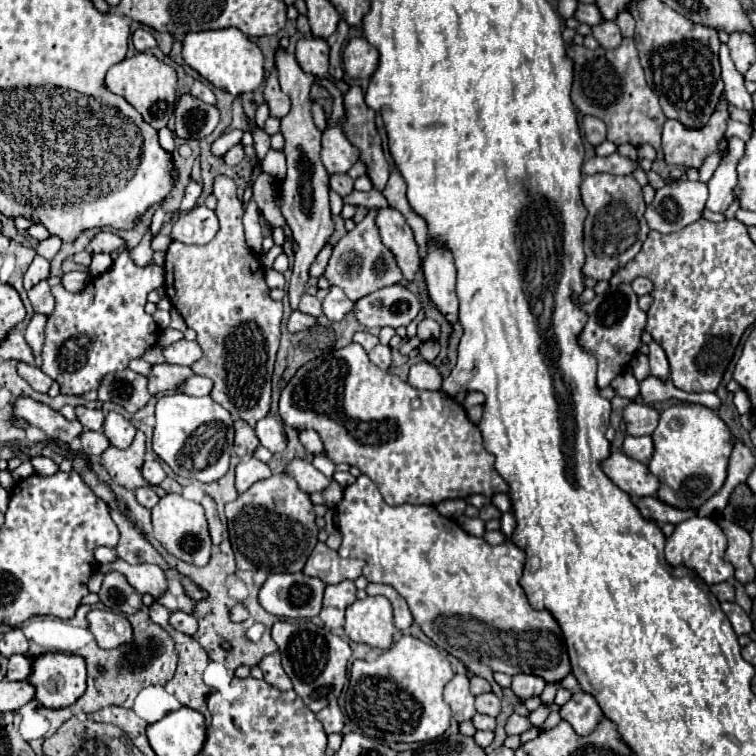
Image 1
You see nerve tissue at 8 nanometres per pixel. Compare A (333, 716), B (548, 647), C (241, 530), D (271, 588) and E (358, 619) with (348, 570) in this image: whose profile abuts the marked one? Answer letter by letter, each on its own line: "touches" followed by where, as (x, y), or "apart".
A: apart
B: touches (353, 557)
C: touches (309, 555)
D: touches (314, 577)
E: apart

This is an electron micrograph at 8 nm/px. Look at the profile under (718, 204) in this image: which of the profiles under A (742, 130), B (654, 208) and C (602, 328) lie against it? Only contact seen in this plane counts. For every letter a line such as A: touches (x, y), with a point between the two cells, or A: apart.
A: touches (738, 137)
B: touches (707, 196)
C: apart

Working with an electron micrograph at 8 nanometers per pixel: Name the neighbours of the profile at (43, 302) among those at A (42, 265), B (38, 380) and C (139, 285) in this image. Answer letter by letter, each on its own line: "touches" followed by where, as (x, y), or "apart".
A: touches (36, 283)
B: apart
C: touches (54, 300)

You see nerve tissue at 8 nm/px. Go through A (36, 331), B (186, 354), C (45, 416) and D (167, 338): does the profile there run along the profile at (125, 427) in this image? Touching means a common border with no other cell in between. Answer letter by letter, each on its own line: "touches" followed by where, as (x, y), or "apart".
A: apart
B: apart
C: apart
D: apart

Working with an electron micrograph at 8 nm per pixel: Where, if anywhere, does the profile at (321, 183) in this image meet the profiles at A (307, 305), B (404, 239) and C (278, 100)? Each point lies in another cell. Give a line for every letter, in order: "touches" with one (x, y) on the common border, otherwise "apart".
A: touches (300, 300)
B: apart
C: touches (283, 92)

